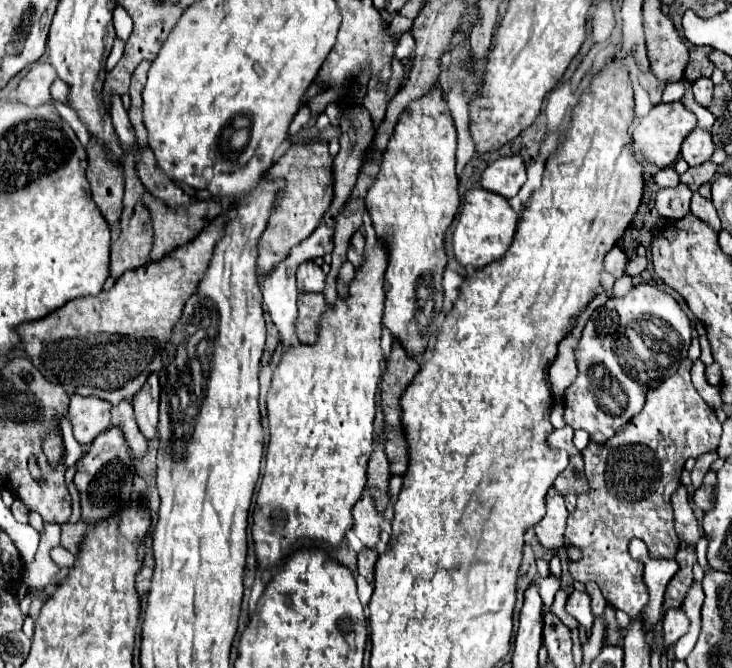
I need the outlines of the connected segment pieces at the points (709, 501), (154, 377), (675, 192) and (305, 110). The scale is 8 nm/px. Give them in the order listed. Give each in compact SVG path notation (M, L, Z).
M710 470L706 476L704 476L704 482L700 488L696 488L694 492L694 502L698 508L702 508L704 512L708 512L712 506L714 506L714 492L716 492L716 472Z
M150 374L146 380L146 386L142 386L140 392L132 398L134 414L136 414L136 424L140 432L152 440L156 438L156 424L159 417L160 382L159 374Z
M678 184L676 188L662 188L656 194L658 214L666 220L680 220L690 212L690 198L692 192L688 190L688 186Z
M304 104L302 108L300 108L300 112L296 114L296 118L294 118L294 122L292 122L292 126L290 126L290 134L296 134L308 120L310 120L310 116L312 116L312 112L310 112L310 108L308 108L308 104Z

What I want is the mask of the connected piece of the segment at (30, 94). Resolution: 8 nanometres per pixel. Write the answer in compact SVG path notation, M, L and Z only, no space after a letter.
M36 62L16 88L16 100L26 106L40 106L50 100L50 84L56 78L56 70L50 62Z

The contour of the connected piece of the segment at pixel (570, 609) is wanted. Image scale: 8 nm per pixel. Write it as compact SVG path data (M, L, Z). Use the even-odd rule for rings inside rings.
M572 592L568 596L568 602L566 602L566 612L578 620L580 626L584 626L586 630L592 628L592 622L594 622L594 616L592 616L592 610L590 610L590 596L586 592Z

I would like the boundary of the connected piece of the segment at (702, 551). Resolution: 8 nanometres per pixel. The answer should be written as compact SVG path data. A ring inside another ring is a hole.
M705 536L699 540L696 545L696 556L697 562L702 567L704 571L709 568L706 553L707 553L708 541L706 540Z

